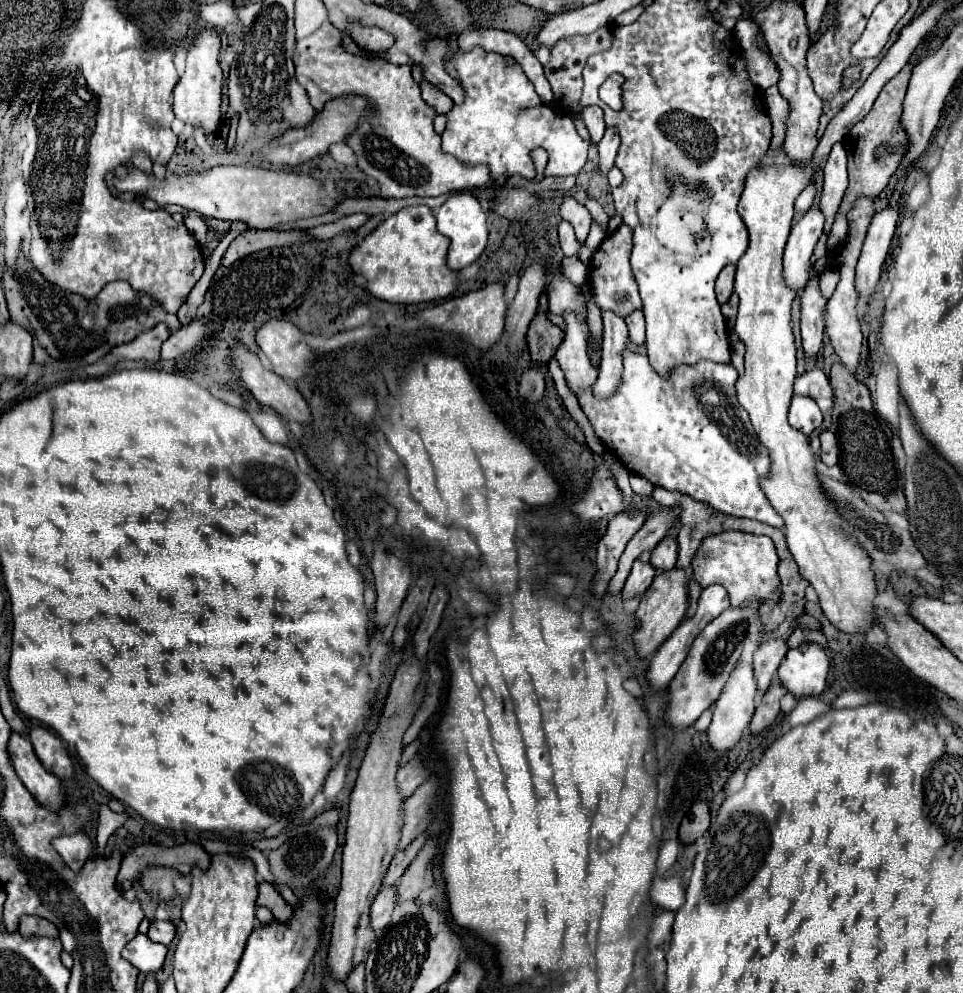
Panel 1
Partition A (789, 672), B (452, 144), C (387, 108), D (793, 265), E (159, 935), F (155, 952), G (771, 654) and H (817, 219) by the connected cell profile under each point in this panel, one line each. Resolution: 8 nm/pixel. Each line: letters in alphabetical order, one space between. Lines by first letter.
A
B
C
D H
E
F
G

